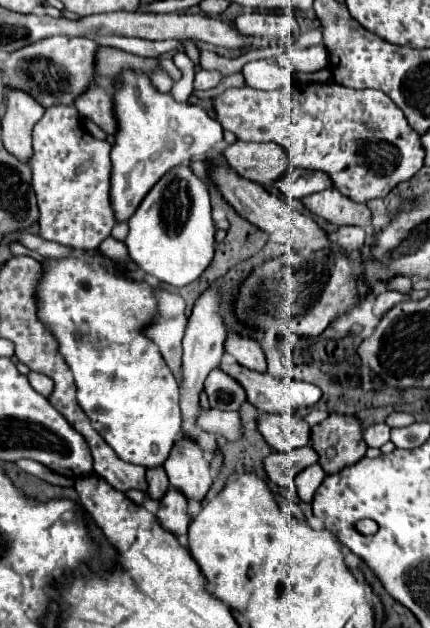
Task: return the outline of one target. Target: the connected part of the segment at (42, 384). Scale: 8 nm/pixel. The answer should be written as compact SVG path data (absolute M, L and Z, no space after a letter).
M30 372L30 374L28 374L28 380L30 380L32 388L34 388L38 394L46 396L46 398L48 398L48 396L52 394L52 390L54 390L54 384L52 384L52 380L50 380L48 376L44 376L44 374Z

